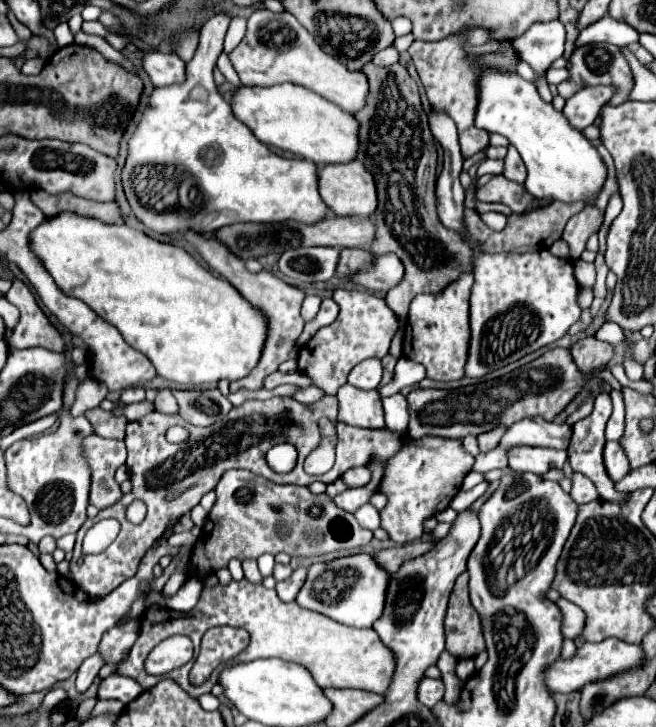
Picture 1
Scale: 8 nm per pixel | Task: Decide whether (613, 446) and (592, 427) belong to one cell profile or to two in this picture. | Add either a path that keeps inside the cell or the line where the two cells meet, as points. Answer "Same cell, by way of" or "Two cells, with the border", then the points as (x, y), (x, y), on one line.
Two cells, with the border (607, 441), (604, 447), (605, 472), (609, 475), (609, 478), (612, 478), (615, 482)

